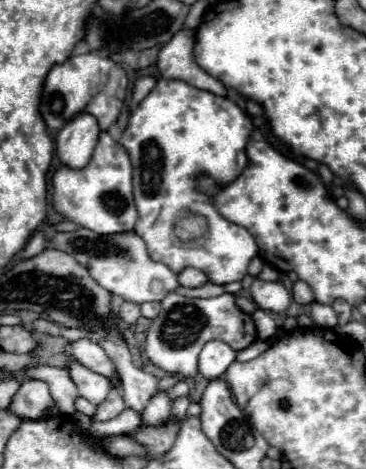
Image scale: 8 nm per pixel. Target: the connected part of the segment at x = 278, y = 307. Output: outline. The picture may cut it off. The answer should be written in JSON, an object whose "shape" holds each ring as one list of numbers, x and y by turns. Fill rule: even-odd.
{"shape":[[255,278,249,292,253,302,261,310,269,310,269,312,285,312,291,302,291,294,281,282,263,282]]}

